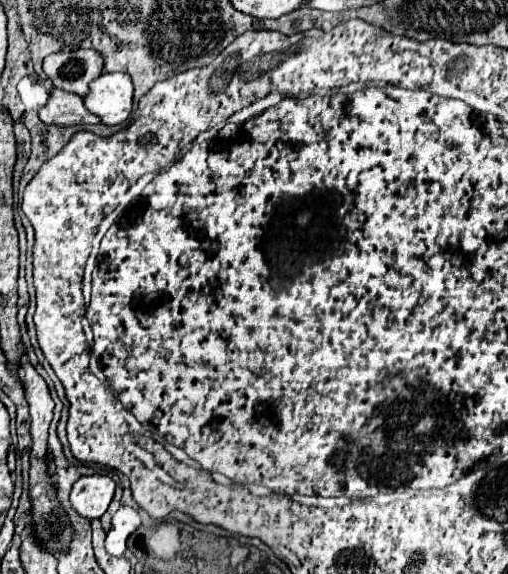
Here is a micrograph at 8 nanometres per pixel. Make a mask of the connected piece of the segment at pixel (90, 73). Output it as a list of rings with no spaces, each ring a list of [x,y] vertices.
[[[85,48],[75,52],[57,52],[45,58],[43,70],[53,80],[55,88],[85,96],[89,82],[103,74],[103,56],[97,50]]]

